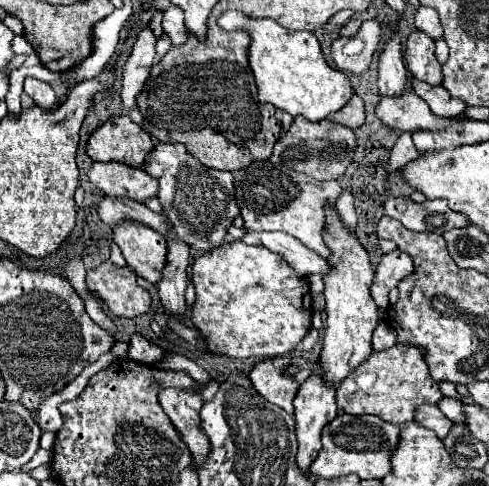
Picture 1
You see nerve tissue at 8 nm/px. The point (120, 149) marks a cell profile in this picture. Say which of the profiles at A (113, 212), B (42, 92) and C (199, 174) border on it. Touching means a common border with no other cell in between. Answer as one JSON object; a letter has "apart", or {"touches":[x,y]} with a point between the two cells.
{"A":"apart","B":"apart","C":{"touches":[148,154]}}

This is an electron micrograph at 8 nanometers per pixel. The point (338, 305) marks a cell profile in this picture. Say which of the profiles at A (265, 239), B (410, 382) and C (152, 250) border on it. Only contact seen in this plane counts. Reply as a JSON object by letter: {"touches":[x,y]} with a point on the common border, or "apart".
{"A":{"touches":[327,266]},"B":{"touches":[353,370]},"C":"apart"}

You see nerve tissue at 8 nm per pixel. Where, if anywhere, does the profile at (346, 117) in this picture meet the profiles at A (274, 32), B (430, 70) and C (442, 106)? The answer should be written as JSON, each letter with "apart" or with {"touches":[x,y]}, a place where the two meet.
{"A":{"touches":[340,107]},"B":"apart","C":"apart"}

